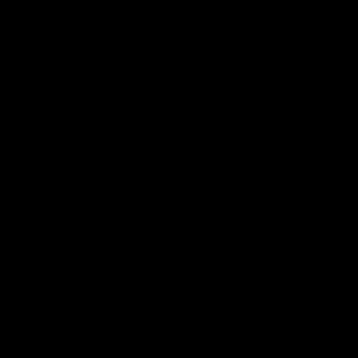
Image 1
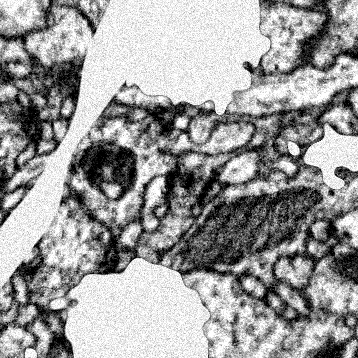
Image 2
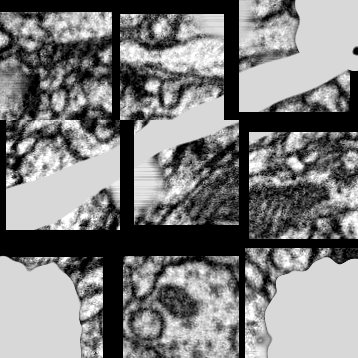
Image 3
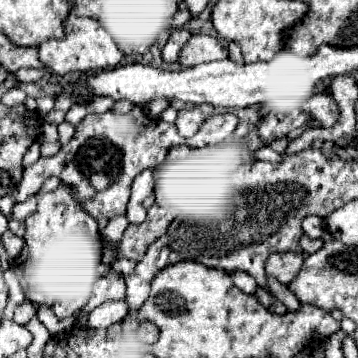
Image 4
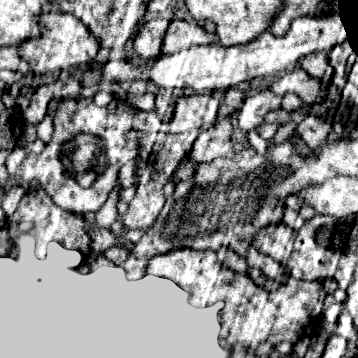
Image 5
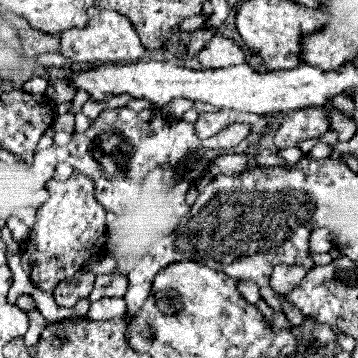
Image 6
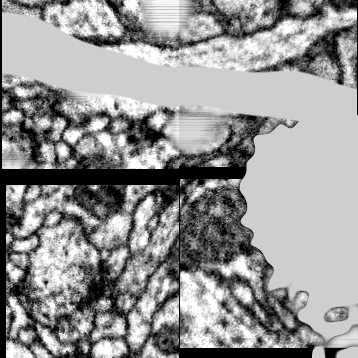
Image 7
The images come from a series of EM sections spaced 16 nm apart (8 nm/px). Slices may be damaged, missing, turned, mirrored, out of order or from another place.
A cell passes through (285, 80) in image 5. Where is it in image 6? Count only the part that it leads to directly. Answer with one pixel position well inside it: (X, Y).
(345, 127)

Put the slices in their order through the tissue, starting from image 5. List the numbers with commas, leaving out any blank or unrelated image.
5, 3, 2, 4, 7, 6

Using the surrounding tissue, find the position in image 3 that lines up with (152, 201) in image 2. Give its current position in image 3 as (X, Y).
(162, 161)

